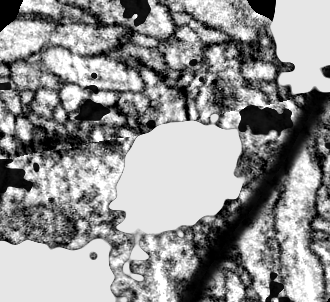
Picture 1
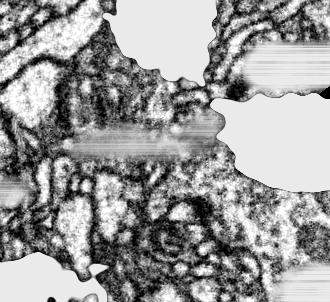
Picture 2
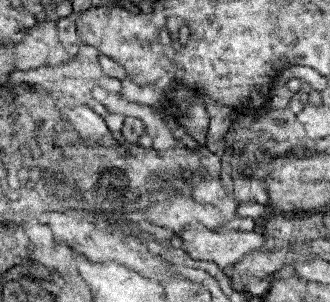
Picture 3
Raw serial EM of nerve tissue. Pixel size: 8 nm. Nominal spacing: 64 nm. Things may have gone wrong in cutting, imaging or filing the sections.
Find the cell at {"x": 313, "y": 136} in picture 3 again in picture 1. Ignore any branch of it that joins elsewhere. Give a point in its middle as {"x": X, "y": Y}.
{"x": 44, "y": 103}

